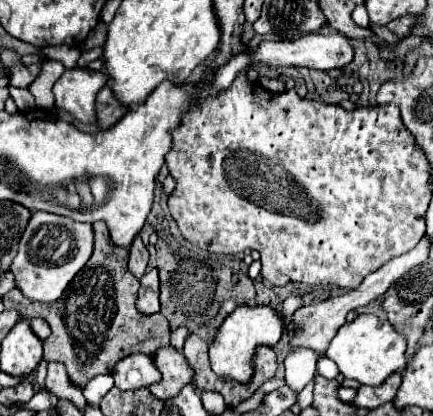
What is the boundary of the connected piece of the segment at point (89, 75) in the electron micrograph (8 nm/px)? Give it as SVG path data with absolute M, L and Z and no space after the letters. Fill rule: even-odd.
M82 68L66 70L52 88L56 106L64 108L84 124L96 124L94 98L106 82L108 76L104 72L90 72Z

